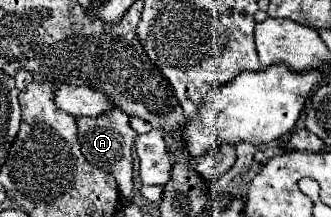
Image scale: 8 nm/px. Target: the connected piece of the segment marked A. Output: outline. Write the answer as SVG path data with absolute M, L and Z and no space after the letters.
M110 109L96 117L78 117L78 141L82 147L82 155L96 165L98 169L104 169L106 173L112 173L118 181L120 193L124 201L132 201L132 145L136 139L136 131L128 123L128 115L122 109Z

